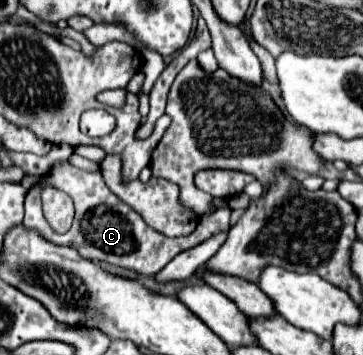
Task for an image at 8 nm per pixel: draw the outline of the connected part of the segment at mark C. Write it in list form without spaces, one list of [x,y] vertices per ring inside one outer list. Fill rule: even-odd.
[[[54,162],[50,170],[44,174],[42,182],[37,187],[32,188],[25,197],[24,201],[24,226],[36,229],[46,240],[58,246],[70,246],[80,252],[82,258],[86,260],[98,260],[98,262],[108,262],[120,268],[134,270],[138,274],[156,274],[160,272],[178,252],[188,250],[204,242],[206,238],[218,234],[220,230],[230,228],[230,208],[220,208],[214,210],[212,214],[204,216],[196,230],[186,236],[186,238],[168,238],[154,228],[150,228],[144,218],[124,204],[106,184],[100,172],[88,172],[82,168],[74,168],[68,162]],[[50,184],[54,188],[60,188],[68,196],[72,196],[76,204],[76,218],[72,228],[66,234],[55,234],[53,230],[47,228],[47,221],[43,214],[41,203],[41,186]]]

